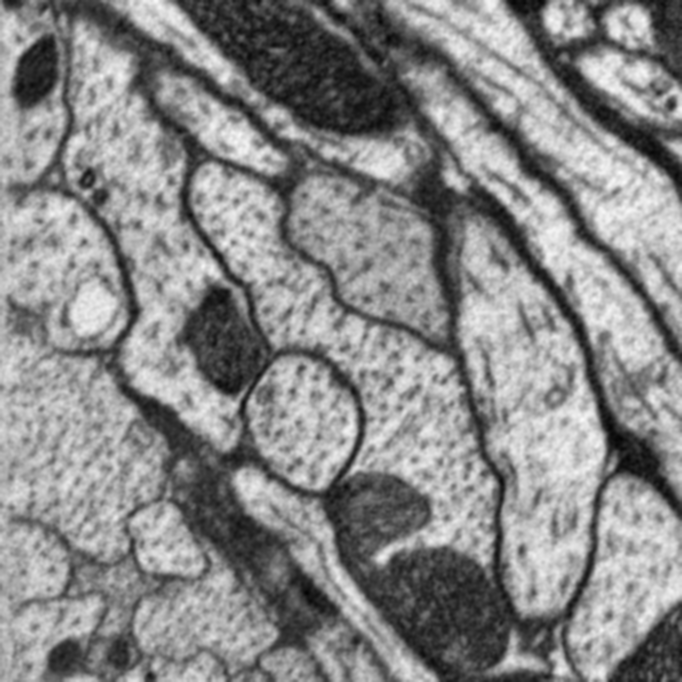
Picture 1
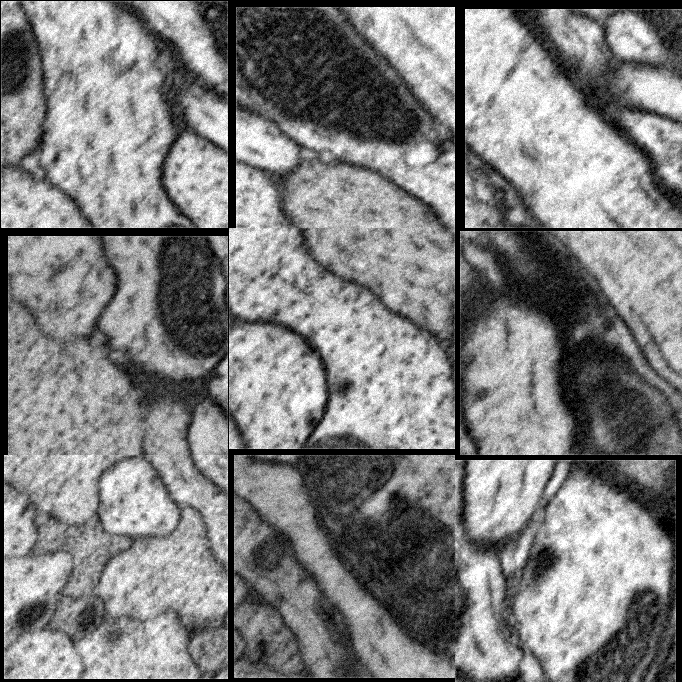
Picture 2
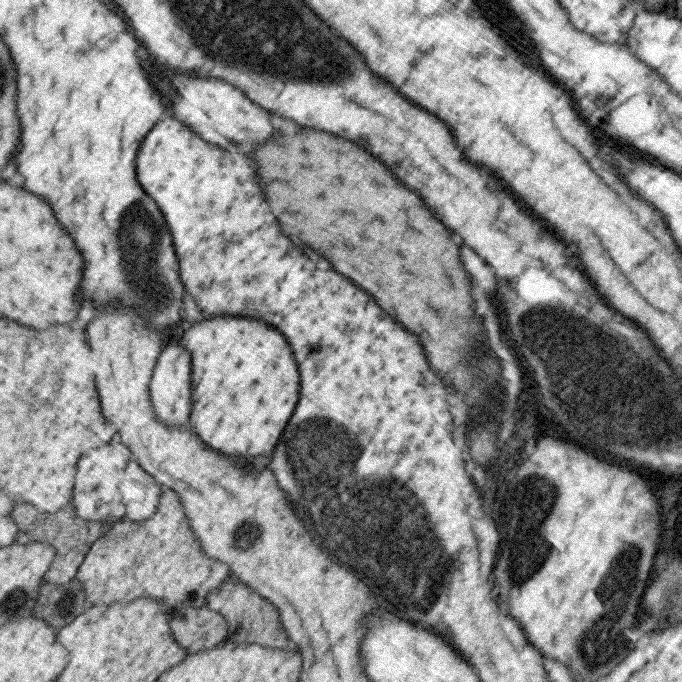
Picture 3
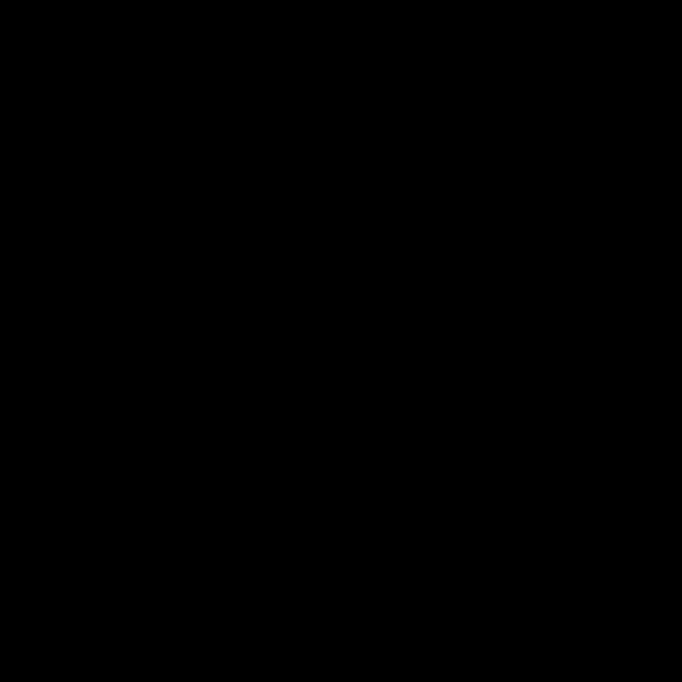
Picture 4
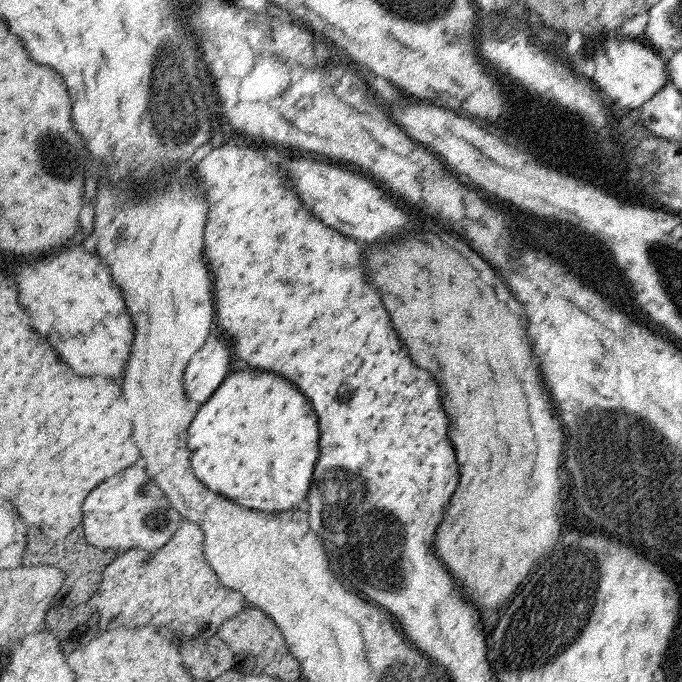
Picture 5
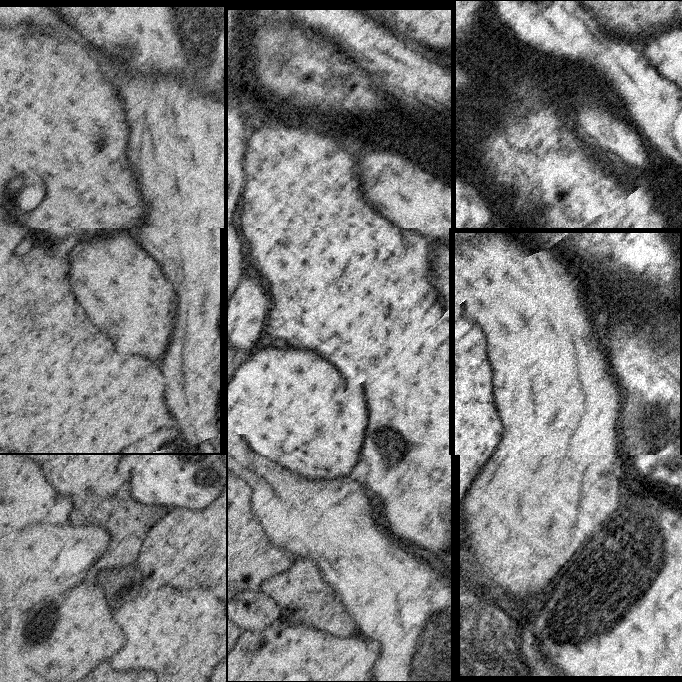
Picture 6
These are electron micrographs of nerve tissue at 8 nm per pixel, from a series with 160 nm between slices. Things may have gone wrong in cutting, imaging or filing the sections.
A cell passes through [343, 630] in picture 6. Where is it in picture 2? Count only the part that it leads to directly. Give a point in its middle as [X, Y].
[268, 640]

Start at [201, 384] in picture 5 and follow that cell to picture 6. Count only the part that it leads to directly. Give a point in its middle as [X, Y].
[245, 321]

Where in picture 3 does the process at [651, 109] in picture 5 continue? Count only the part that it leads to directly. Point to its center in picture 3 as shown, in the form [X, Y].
[595, 8]

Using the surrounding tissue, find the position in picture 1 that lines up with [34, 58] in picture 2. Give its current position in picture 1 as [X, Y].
[65, 96]

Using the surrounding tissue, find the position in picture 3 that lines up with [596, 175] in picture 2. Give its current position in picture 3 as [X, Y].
[538, 114]

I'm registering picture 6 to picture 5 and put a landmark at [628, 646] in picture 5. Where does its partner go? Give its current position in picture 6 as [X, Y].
[681, 599]

